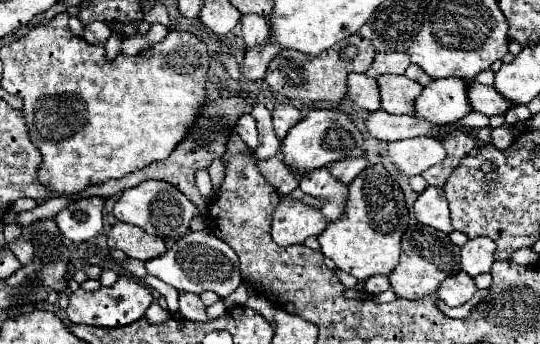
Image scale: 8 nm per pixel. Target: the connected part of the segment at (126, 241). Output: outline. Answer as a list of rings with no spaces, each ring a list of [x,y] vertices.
[[[114,223],[110,233],[108,233],[108,247],[110,249],[120,249],[124,251],[130,259],[154,259],[158,255],[164,255],[166,245],[162,239],[156,239],[140,227],[126,225],[126,223]]]

